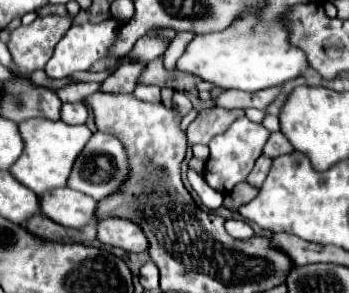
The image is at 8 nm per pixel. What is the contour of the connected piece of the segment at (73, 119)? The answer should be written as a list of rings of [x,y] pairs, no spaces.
[[[63,104],[61,120],[67,124],[85,124],[89,112],[85,104]]]

